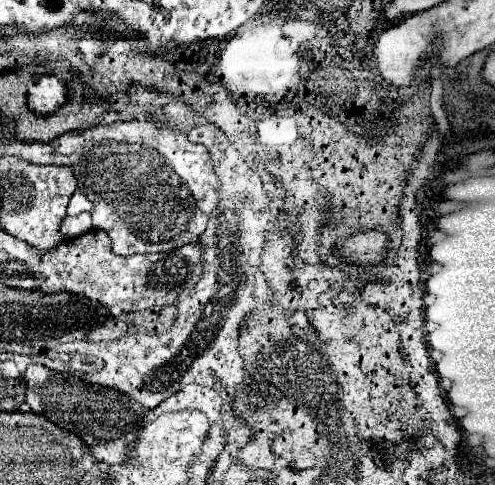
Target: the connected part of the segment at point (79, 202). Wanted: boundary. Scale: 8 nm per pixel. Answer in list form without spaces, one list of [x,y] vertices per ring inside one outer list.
[[[77,188],[75,194],[73,194],[73,198],[71,198],[71,202],[69,202],[69,210],[67,210],[67,214],[73,216],[73,214],[85,212],[85,210],[93,210],[93,202],[89,202],[89,200],[85,198],[85,194]]]

